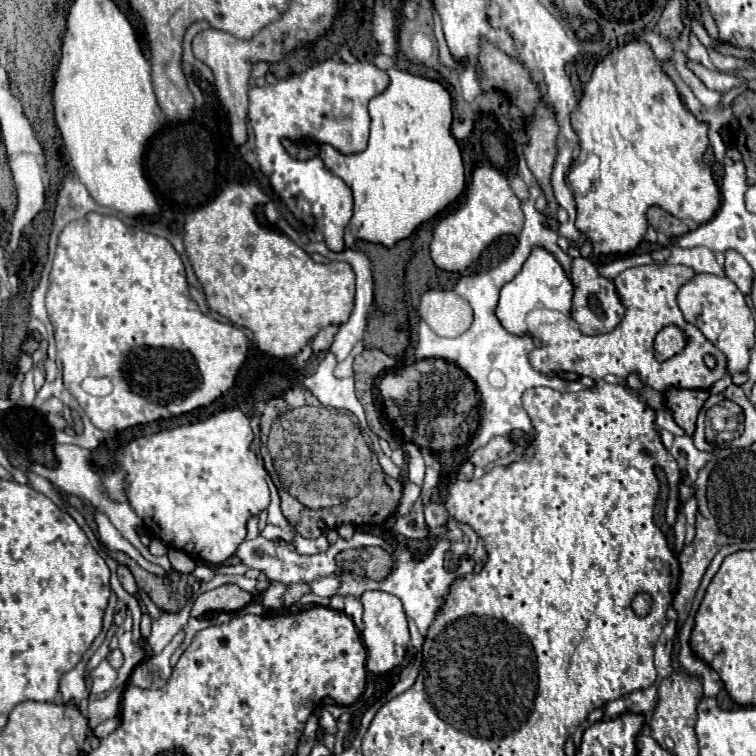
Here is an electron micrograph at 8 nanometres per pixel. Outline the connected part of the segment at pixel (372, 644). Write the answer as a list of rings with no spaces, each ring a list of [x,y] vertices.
[[[366,591],[362,595],[362,605],[364,605],[364,631],[362,631],[362,643],[368,651],[368,661],[366,667],[370,673],[388,673],[396,665],[402,663],[406,649],[410,645],[410,633],[408,621],[402,609],[400,599],[394,595],[388,595],[384,591]]]

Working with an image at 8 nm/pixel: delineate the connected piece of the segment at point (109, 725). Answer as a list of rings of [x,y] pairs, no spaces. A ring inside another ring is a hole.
[[[114,717],[114,719],[106,719],[106,721],[102,721],[102,723],[94,729],[94,735],[100,737],[100,739],[102,739],[102,737],[108,737],[108,735],[118,727],[118,723],[120,723],[120,721],[118,721],[116,717]]]

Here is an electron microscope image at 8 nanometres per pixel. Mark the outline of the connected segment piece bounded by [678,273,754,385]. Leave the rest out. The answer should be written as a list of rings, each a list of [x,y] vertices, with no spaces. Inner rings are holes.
[[[696,273],[680,287],[678,307],[688,323],[696,325],[708,341],[712,341],[716,347],[720,347],[720,351],[724,351],[724,355],[728,357],[728,371],[732,373],[732,381],[736,385],[742,385],[748,379],[748,353],[754,345],[754,315],[738,287],[728,277]]]

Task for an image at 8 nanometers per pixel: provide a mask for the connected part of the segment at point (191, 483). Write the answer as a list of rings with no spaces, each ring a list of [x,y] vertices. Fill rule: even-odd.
[[[240,409],[216,413],[204,421],[166,429],[148,437],[138,437],[116,449],[116,463],[126,471],[126,497],[136,515],[166,547],[184,551],[194,559],[224,563],[234,555],[246,537],[246,523],[270,505],[266,469],[258,463],[250,443],[254,433],[248,417]]]

